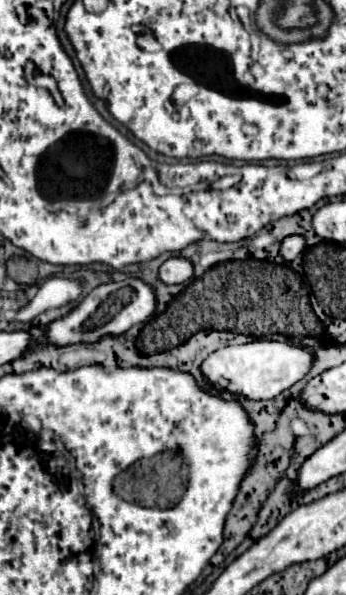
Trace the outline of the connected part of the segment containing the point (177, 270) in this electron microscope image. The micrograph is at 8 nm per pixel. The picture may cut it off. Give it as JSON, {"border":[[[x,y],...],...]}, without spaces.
{"border":[[[183,257],[167,259],[159,269],[159,279],[167,285],[183,283],[189,277],[193,277],[193,263],[189,259],[183,259]]]}

